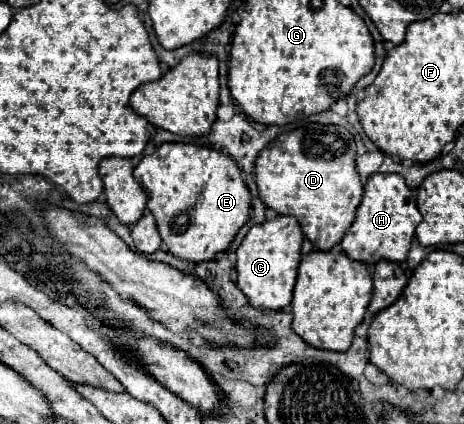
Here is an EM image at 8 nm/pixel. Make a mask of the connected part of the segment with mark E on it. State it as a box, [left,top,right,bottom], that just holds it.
[134,143,250,263]

